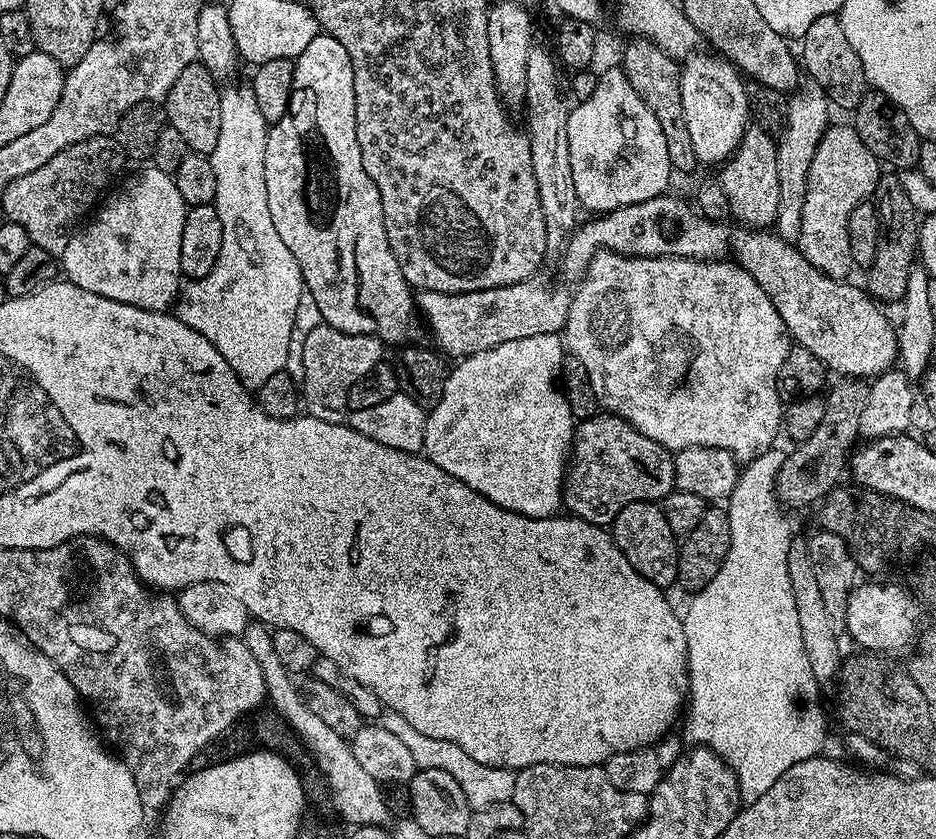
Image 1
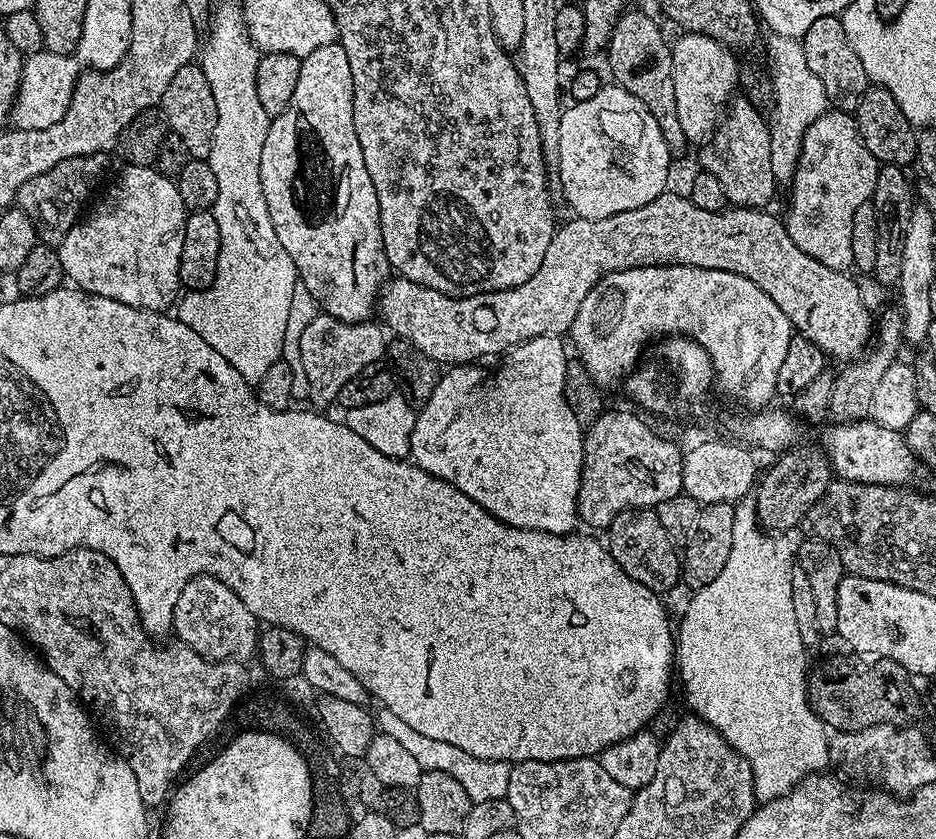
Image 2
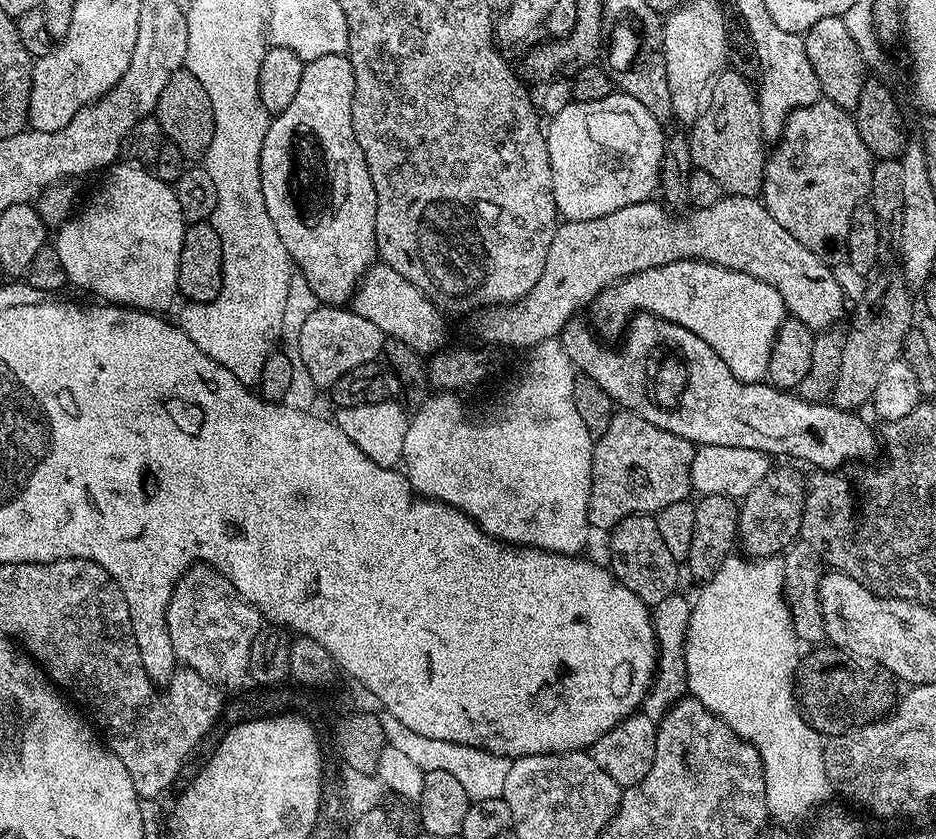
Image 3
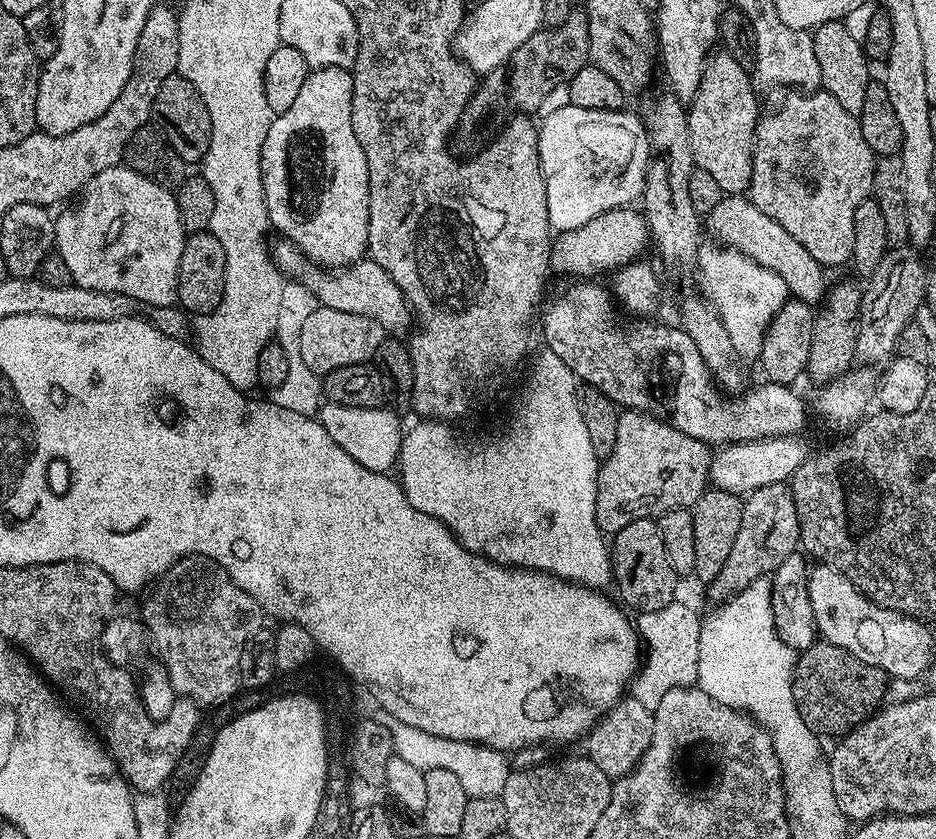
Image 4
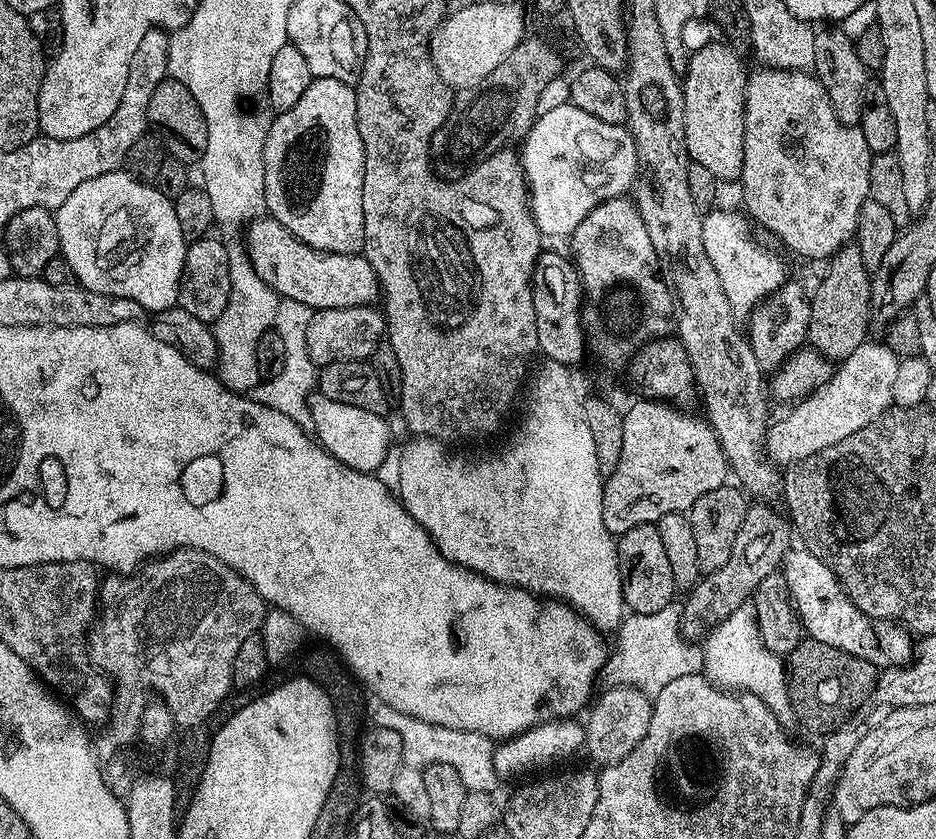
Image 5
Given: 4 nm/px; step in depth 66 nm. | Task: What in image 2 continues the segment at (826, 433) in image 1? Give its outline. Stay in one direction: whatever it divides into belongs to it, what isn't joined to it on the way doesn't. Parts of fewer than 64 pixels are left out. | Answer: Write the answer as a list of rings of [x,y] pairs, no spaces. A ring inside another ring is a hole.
[[[892,310],[884,317],[879,317],[874,328],[874,343],[865,351],[864,355],[843,365],[841,372],[834,375],[834,391],[830,397],[829,417],[841,424],[849,424],[855,420],[867,420],[871,417],[870,406],[874,402],[874,393],[882,374],[890,370],[890,366],[897,363],[900,344],[905,343],[904,317],[899,311]],[[819,447],[816,448],[800,448],[789,450],[779,457],[780,460],[768,473],[761,475],[758,485],[754,490],[754,499],[756,501],[756,516],[760,519],[761,528],[772,534],[781,534],[780,532],[788,532],[791,528],[796,528],[800,523],[805,523],[808,511],[811,510],[816,503],[824,497],[824,492],[828,489],[828,485],[834,479],[834,473],[827,455]]]

